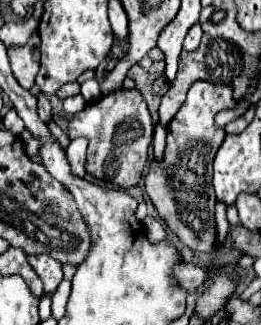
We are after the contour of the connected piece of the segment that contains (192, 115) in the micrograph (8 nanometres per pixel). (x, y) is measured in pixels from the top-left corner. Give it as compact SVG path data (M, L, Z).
M199 80L189 88L187 100L183 102L181 110L175 114L175 118L169 122L167 126L167 148L165 148L165 160L163 164L153 162L149 166L149 172L145 176L145 190L149 194L149 198L153 200L155 208L161 214L161 220L169 226L171 232L177 234L177 238L189 246L193 252L201 254L201 252L215 252L219 248L217 242L217 224L215 224L215 192L211 186L211 166L213 166L213 158L215 152L219 150L225 132L221 128L215 128L213 118L219 110L225 108L233 108L237 102L231 98L231 88L229 86L221 86L221 84L213 84L207 80Z

